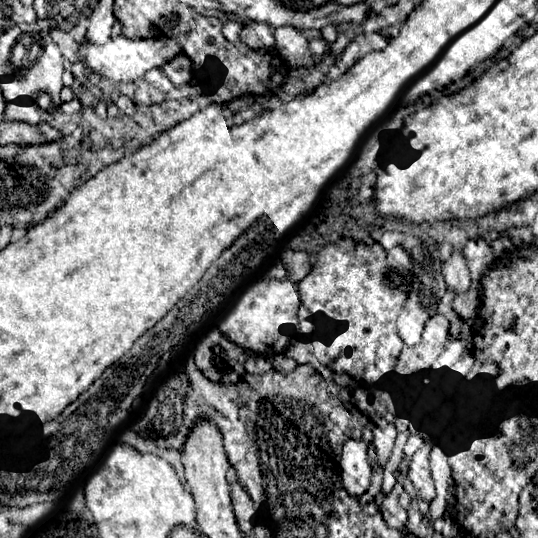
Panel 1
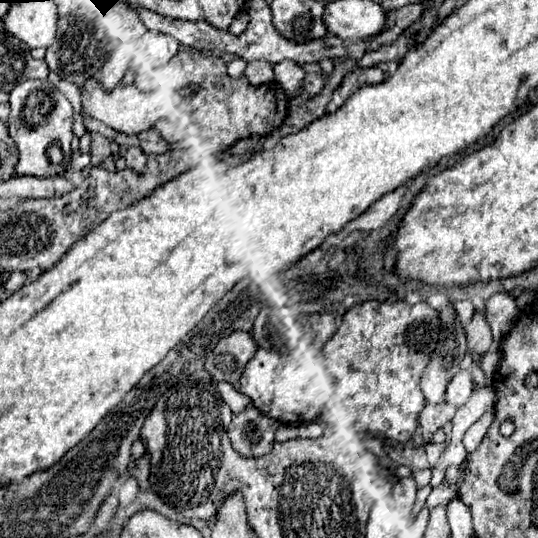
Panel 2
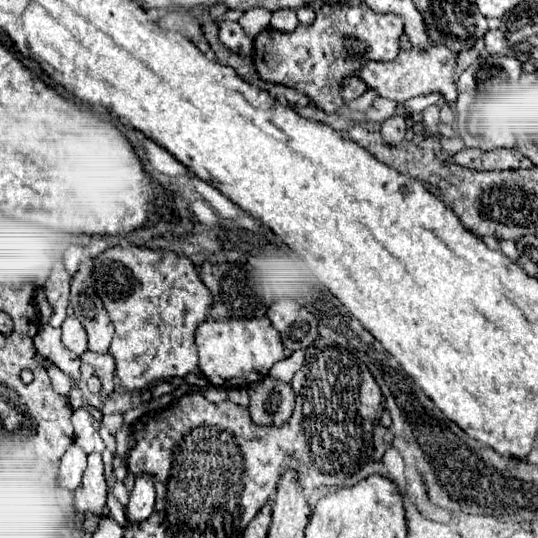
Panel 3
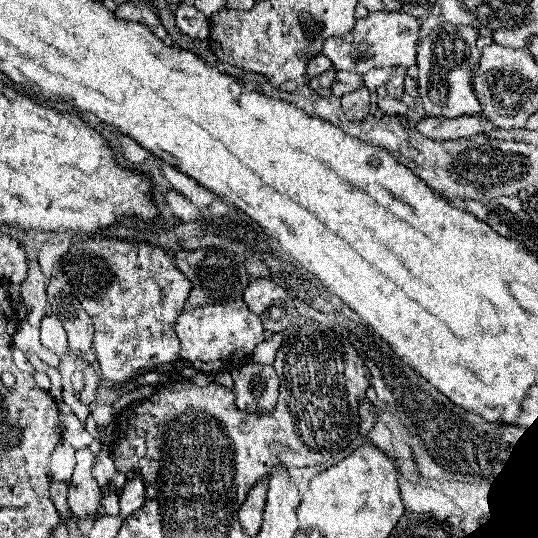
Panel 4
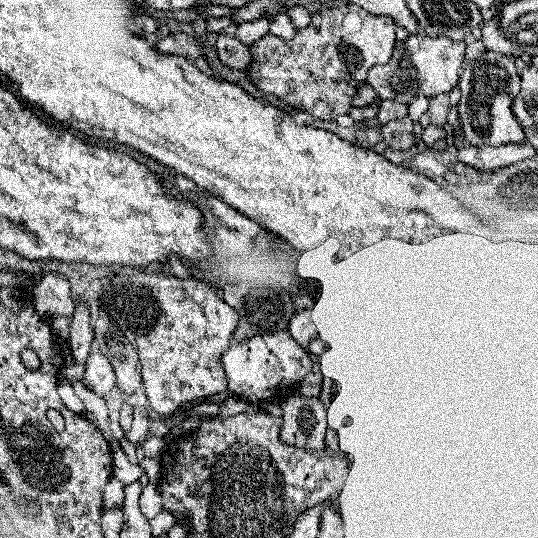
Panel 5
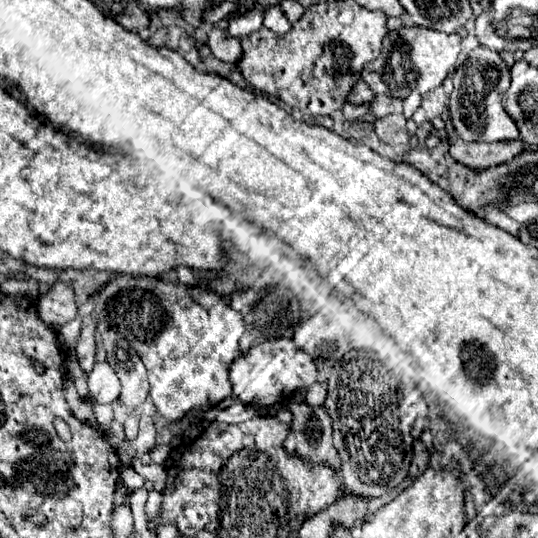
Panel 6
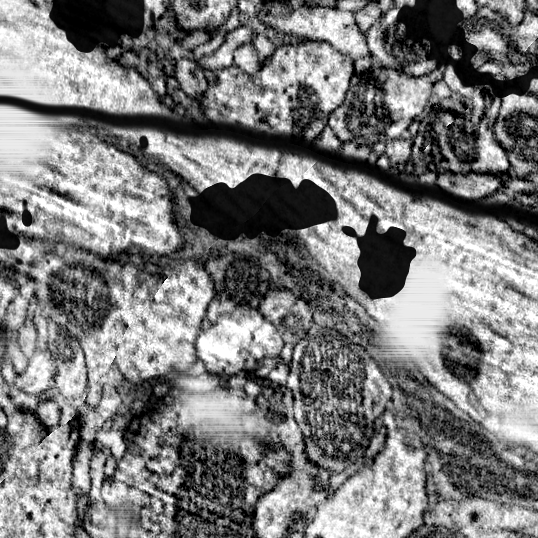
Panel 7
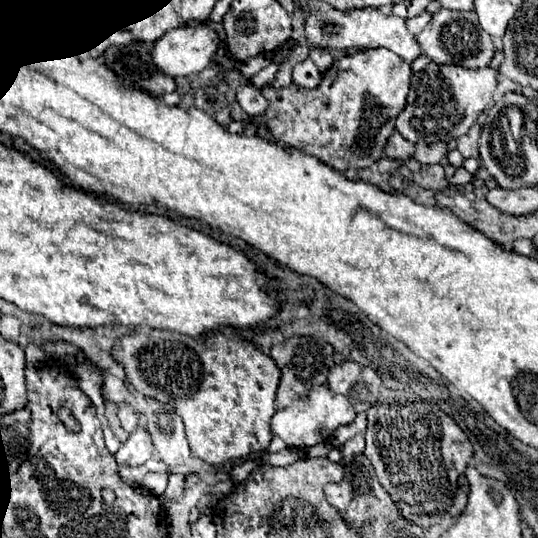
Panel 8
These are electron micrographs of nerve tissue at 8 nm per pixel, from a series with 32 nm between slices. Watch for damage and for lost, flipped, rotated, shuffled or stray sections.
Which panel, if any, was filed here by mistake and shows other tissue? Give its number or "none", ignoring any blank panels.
none

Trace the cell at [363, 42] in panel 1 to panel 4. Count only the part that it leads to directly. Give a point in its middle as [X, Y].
[136, 12]

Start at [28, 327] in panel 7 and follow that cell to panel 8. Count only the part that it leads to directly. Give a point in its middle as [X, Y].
[126, 413]

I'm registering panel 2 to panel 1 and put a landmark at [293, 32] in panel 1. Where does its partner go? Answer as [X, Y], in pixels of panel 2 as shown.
[292, 68]

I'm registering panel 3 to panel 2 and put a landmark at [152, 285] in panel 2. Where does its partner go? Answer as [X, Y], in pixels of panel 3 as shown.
[375, 253]

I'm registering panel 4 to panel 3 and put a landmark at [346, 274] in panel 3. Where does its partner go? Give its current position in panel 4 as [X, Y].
[321, 250]

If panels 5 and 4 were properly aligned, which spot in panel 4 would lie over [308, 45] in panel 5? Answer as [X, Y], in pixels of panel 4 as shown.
[267, 16]

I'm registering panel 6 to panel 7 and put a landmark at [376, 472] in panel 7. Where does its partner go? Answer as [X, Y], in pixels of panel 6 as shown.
[417, 494]

